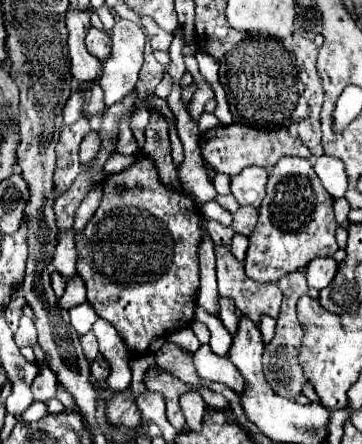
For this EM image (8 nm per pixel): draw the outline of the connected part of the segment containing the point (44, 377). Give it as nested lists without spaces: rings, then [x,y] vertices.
[[[41,367],[39,375],[33,379],[31,391],[35,401],[49,401],[57,393],[57,379],[49,367]]]

